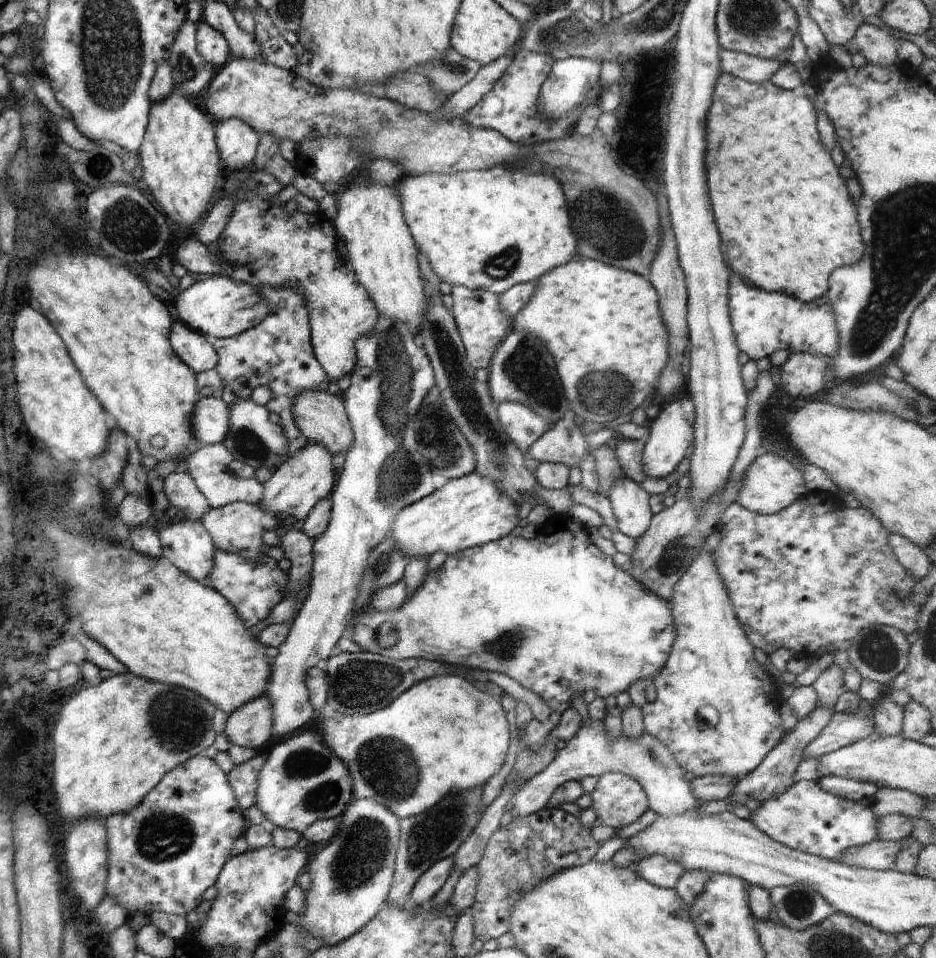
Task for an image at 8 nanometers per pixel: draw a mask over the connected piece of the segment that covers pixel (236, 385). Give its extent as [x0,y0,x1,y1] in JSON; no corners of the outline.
[175,239,331,455]

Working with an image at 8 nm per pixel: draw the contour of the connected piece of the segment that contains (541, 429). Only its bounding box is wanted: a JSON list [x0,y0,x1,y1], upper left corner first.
[497,402,551,455]

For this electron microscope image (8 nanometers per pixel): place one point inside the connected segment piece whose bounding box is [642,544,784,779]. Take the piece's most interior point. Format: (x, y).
(711, 663)

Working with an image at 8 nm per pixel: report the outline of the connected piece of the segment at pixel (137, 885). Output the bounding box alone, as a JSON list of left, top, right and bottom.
[106,754,249,916]

